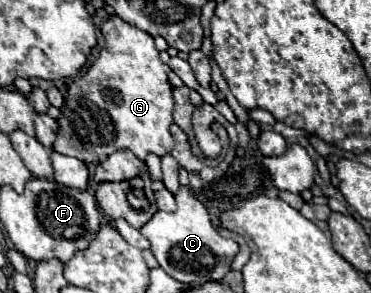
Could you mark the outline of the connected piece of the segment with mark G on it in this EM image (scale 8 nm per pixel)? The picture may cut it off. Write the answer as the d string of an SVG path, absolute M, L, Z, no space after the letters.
M111 16L103 26L101 32L105 36L105 48L101 50L95 64L89 68L89 72L75 82L71 82L67 90L67 98L61 106L61 118L59 122L59 134L53 150L75 156L87 164L97 164L109 154L117 150L131 150L139 160L145 160L149 154L157 154L163 158L171 146L173 138L169 134L169 126L173 124L171 112L173 112L173 94L171 84L167 80L169 66L159 60L159 52L153 44L153 38L139 28L127 24L119 16Z

